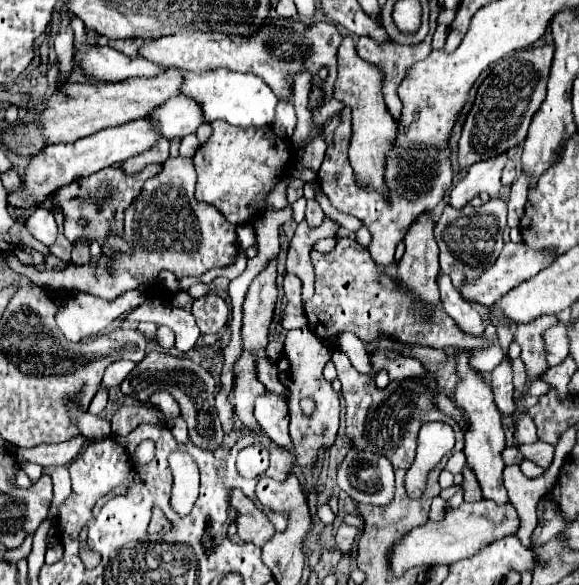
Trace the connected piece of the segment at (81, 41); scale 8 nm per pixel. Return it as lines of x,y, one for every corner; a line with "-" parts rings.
73,17
73,33
75,33
75,49
79,65
91,77
91,81
107,83
107,81
123,81
129,77
157,77
167,69
155,65
143,57
131,59
111,47
87,45
87,29
79,17

